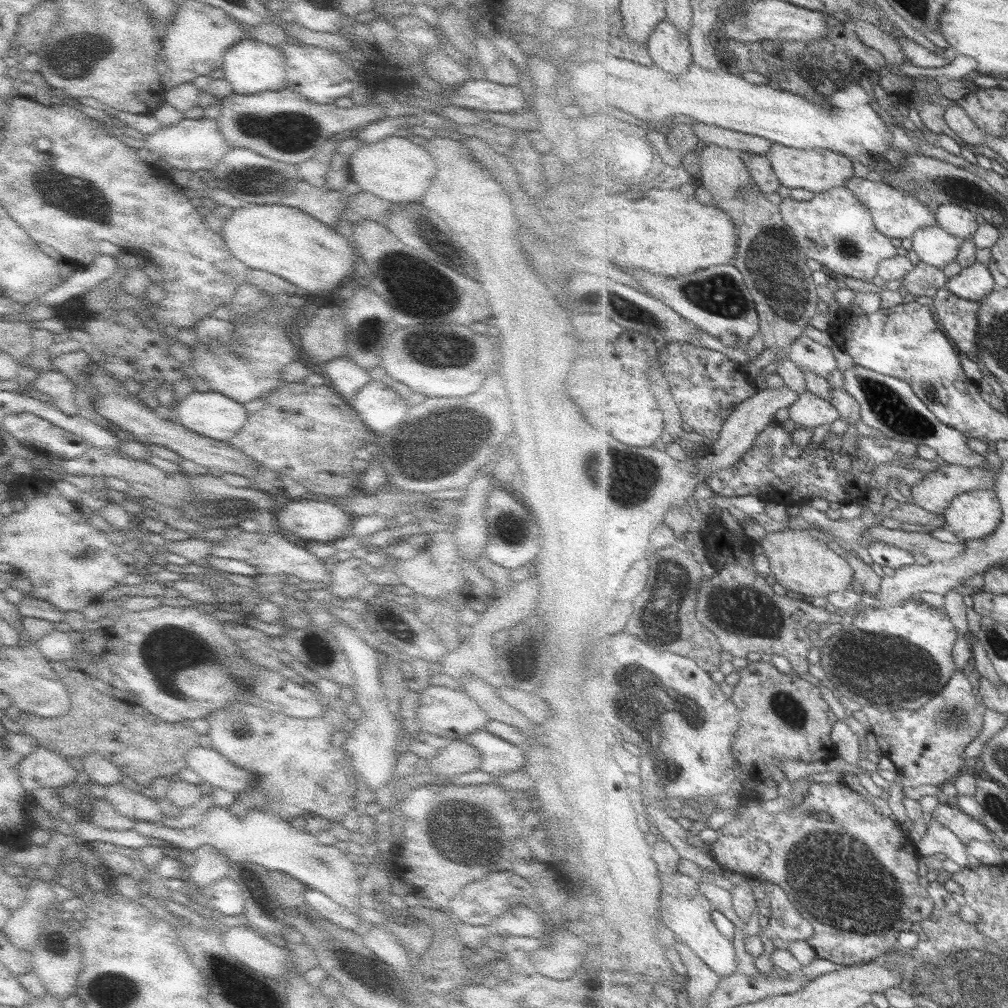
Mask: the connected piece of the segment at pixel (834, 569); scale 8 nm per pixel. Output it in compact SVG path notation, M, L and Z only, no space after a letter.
M790 527L783 531L770 532L758 543L769 558L776 581L787 590L802 593L809 599L851 590L857 579L856 570L849 559L834 552L826 542L814 537L810 531Z

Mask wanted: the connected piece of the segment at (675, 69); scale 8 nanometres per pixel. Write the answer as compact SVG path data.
M670 18L662 21L649 42L654 62L666 72L684 74L695 63L691 40Z

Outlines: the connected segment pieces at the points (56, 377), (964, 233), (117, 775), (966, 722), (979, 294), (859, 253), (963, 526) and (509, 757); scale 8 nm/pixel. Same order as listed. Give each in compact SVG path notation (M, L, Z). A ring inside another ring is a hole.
M60 371L42 372L34 382L34 390L38 390L52 398L52 402L68 416L78 414L74 403L76 384Z
M942 204L936 214L939 226L961 239L973 238L980 226L976 214L958 204Z
M96 753L88 754L81 760L83 762L83 771L88 774L92 787L98 792L122 782L122 778L125 777L120 768Z
M958 672L953 680L948 684L947 688L937 698L928 702L925 707L917 710L901 709L898 711L883 712L878 708L866 706L862 711L868 716L870 722L870 733L876 734L881 751L885 757L894 763L899 772L905 778L906 787L919 787L924 785L932 785L939 789L946 783L953 783L966 771L966 748L972 744L980 734L984 726L984 706L980 700L980 696L976 696L976 688L970 682L970 678Z
M976 262L951 278L947 288L960 298L982 302L998 287L989 265Z
M849 187L816 193L811 201L786 197L780 208L787 227L796 233L809 258L835 273L870 283L879 276L882 261L898 256L894 240L878 230L870 208Z
M995 488L978 489L954 499L943 516L949 530L966 543L990 537L1002 525L1004 511Z
M485 728L467 734L465 738L466 742L474 744L474 748L478 748L478 752L482 754L480 770L492 777L507 776L526 764L526 756L518 746Z

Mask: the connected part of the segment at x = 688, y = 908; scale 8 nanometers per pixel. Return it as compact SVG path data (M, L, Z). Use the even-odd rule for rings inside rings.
M680 872L674 874L661 873L664 882L662 891L662 918L668 929L691 946L704 962L711 966L720 976L736 974L738 969L738 950L735 941L726 937L717 928L714 920L712 903L702 890L701 882L690 875Z

